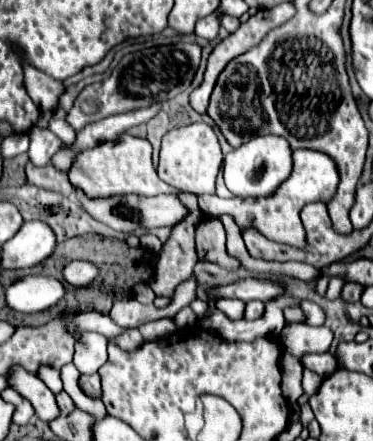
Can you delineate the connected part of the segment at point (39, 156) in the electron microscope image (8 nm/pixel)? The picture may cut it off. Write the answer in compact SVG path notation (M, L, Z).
M33 127L29 133L29 149L27 151L31 163L37 166L45 166L51 158L63 147L63 141L59 141L49 129L37 129Z

